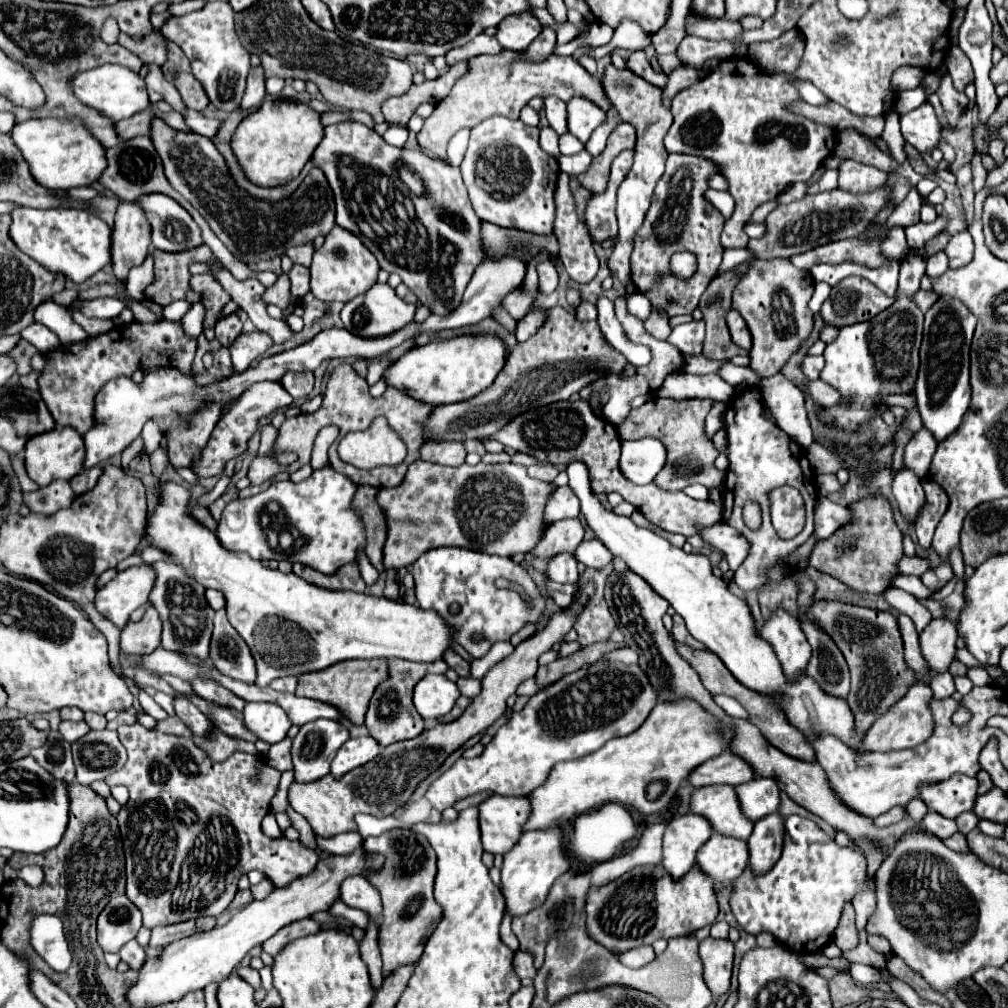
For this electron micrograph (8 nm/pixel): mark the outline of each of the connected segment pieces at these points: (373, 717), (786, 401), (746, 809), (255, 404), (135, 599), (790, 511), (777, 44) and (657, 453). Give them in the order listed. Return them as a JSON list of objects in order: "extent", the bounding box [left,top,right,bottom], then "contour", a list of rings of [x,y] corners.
[{"extent":[366,658,448,748],"contour":[[[390,658],[388,666],[390,666],[390,678],[384,680],[382,686],[374,690],[370,708],[366,712],[366,726],[370,730],[370,736],[376,738],[382,748],[400,740],[414,738],[424,730],[424,720],[412,704],[412,690],[418,684],[418,680],[424,678],[426,674],[444,674],[448,670],[446,662],[442,660],[422,664],[422,662],[402,662],[402,658]]]},{"extent":[762,374,814,448],"contour":[[[774,374],[762,380],[762,396],[772,410],[772,416],[776,418],[780,430],[784,430],[802,448],[808,448],[814,438],[802,390],[788,382],[782,374]]]},{"extent":[736,778,780,822],"contour":[[[754,778],[736,788],[742,814],[750,822],[758,822],[766,814],[774,814],[780,802],[780,788],[770,778]]]},{"extent":[192,380,292,478],"contour":[[[262,380],[262,382],[252,384],[252,386],[236,400],[236,406],[232,408],[232,412],[226,412],[226,414],[218,420],[218,424],[216,424],[216,428],[214,428],[214,432],[212,432],[208,444],[206,444],[206,448],[202,450],[202,458],[192,466],[194,472],[196,472],[200,478],[218,476],[218,474],[224,470],[224,466],[226,466],[228,460],[240,456],[240,454],[246,450],[248,440],[252,438],[252,434],[254,434],[256,428],[258,428],[258,420],[264,418],[264,416],[268,416],[268,414],[274,412],[274,410],[288,408],[290,404],[292,404],[292,396],[284,390],[284,386],[282,386],[280,382],[264,382],[264,380]]]},{"extent":[96,564,154,628],"contour":[[[146,564],[130,566],[118,572],[96,592],[96,610],[118,628],[124,628],[130,620],[130,614],[148,602],[154,578],[154,570]]]},{"extent":[770,486,804,538],"contour":[[[792,486],[770,490],[770,516],[780,538],[794,538],[804,528],[802,496]]]},{"extent":[750,30,804,74],"contour":[[[788,30],[782,38],[770,42],[752,42],[750,44],[750,60],[764,72],[780,72],[794,74],[794,70],[802,64],[804,54],[804,38],[800,30]]]},{"extent":[620,438,666,484],"contour":[[[656,438],[624,440],[620,470],[634,484],[650,484],[666,462],[666,450]]]}]

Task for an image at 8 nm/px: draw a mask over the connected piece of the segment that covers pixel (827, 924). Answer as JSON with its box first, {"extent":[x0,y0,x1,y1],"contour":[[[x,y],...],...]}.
{"extent":[730,816,866,952],"contour":[[[788,816],[784,820],[784,848],[780,860],[760,878],[752,878],[750,872],[744,872],[734,880],[730,906],[746,932],[772,932],[790,948],[816,952],[832,940],[842,904],[864,888],[864,880],[866,858],[862,854],[850,846],[840,848],[828,834],[818,830],[818,824],[812,820]]]}

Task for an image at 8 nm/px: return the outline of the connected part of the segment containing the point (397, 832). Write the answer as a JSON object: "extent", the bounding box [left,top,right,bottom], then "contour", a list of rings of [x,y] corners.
{"extent":[362,828,442,976],"contour":[[[394,828],[382,836],[370,836],[362,842],[366,854],[380,852],[384,856],[382,870],[368,872],[366,878],[382,896],[382,926],[378,932],[378,946],[382,954],[382,976],[398,970],[398,966],[416,964],[422,956],[424,942],[436,928],[442,908],[434,900],[434,876],[436,876],[436,854],[430,842],[414,832],[404,828]]]}

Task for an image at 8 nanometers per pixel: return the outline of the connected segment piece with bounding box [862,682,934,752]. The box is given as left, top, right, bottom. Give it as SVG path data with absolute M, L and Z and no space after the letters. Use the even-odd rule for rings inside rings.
M916 682L900 702L896 702L884 716L880 716L872 724L872 728L864 734L862 748L868 750L868 752L894 752L894 750L912 748L912 746L924 742L932 734L932 728L934 728L930 708L928 708L930 696L932 696L930 686L924 686L922 682Z

